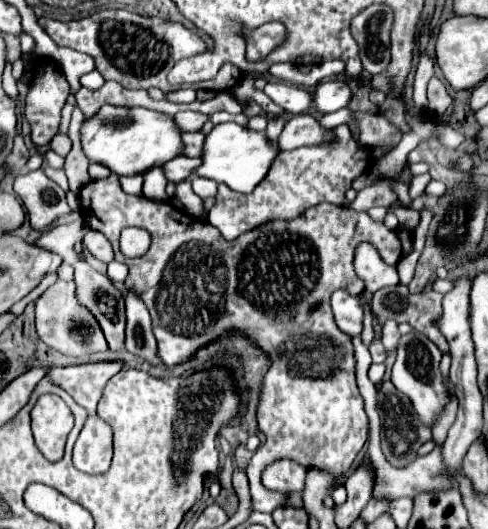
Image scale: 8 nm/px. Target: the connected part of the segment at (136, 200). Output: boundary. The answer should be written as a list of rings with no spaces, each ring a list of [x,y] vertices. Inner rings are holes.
[[[115,174],[83,186],[79,200],[85,224],[103,232],[113,244],[115,260],[129,266],[125,284],[143,298],[151,312],[157,352],[163,364],[183,364],[189,360],[189,356],[193,356],[193,352],[199,352],[213,340],[229,336],[233,330],[245,334],[261,352],[267,354],[271,366],[263,376],[257,404],[257,422],[259,430],[265,434],[265,444],[257,448],[247,466],[253,510],[273,512],[285,502],[285,494],[265,490],[261,484],[263,470],[280,458],[289,458],[309,468],[323,468],[335,476],[341,476],[357,460],[357,454],[367,442],[369,418],[363,410],[363,398],[355,384],[355,358],[351,340],[337,328],[329,306],[329,296],[338,289],[344,289],[354,296],[364,291],[364,282],[353,272],[353,250],[359,242],[371,242],[387,264],[397,264],[401,244],[395,232],[391,232],[381,222],[373,222],[367,212],[353,212],[343,206],[321,202],[305,210],[295,220],[275,220],[241,234],[233,242],[227,242],[215,226],[189,216],[169,202],[157,204],[145,200],[145,196],[125,194]],[[125,226],[139,226],[151,234],[153,242],[147,254],[139,258],[127,258],[121,254],[119,234]],[[285,290],[305,290],[305,296],[293,296]]]

